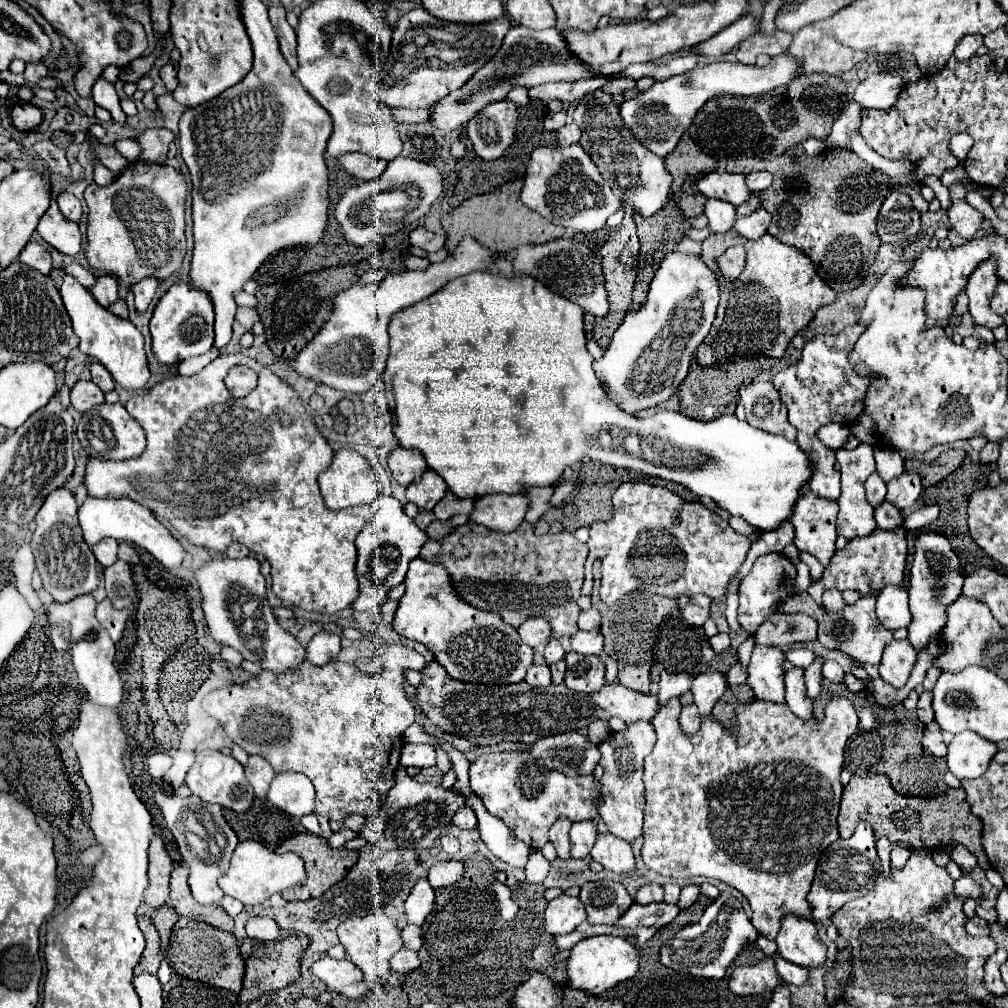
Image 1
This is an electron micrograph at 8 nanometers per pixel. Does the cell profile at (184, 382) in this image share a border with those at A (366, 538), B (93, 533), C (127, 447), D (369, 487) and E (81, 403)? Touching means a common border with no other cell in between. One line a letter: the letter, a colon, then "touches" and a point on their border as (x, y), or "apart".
A: touches (356, 561)
B: touches (123, 497)
C: touches (130, 457)
D: touches (321, 494)
E: apart

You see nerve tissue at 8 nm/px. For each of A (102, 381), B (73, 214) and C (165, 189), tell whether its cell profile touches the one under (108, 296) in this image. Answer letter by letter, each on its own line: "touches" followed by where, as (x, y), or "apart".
A: apart
B: apart
C: touches (118, 281)

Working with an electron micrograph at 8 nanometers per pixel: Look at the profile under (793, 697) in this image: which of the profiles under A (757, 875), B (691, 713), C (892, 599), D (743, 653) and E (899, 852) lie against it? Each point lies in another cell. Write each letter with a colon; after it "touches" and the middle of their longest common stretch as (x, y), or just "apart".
A: touches (796, 715)
B: apart
C: apart
D: apart
E: apart

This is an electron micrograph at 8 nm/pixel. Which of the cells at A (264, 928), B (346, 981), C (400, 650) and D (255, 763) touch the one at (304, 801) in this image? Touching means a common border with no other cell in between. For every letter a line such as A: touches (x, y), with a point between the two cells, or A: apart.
A: apart
B: apart
C: touches (298, 772)
D: touches (269, 785)

